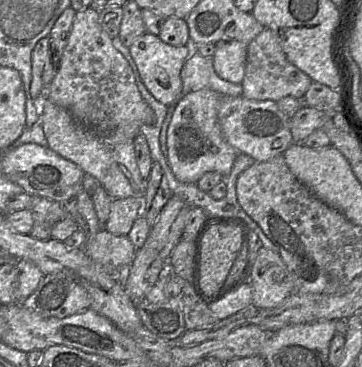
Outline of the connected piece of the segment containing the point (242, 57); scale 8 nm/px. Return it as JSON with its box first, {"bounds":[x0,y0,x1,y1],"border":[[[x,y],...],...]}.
{"bounds":[213,40,248,84],"border":[[[221,40],[215,45],[213,66],[216,74],[221,79],[241,84],[245,75],[248,45],[236,40]]]}

